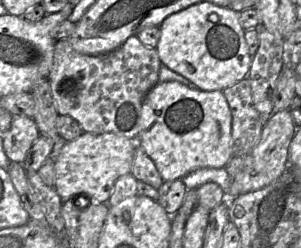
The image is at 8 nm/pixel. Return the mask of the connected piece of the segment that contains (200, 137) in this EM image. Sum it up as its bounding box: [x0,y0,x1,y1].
[137,81,232,182]

